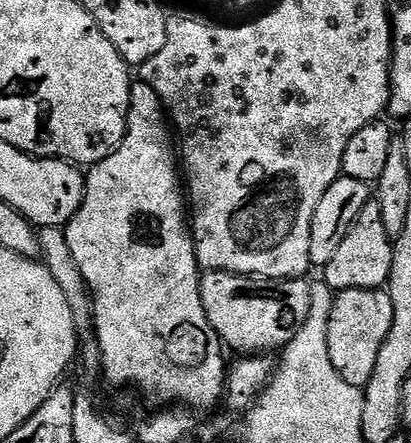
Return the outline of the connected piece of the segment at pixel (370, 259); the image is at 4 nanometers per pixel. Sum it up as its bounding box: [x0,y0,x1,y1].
[322,200,395,292]

